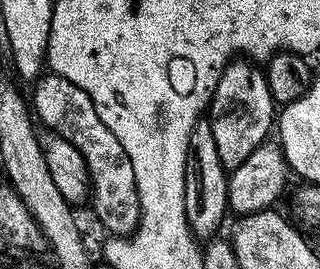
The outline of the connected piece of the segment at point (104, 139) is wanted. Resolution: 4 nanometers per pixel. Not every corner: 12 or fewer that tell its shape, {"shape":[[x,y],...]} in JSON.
{"shape":[[41,76],[32,109],[86,161],[113,236],[140,223],[134,165],[90,97]]}

